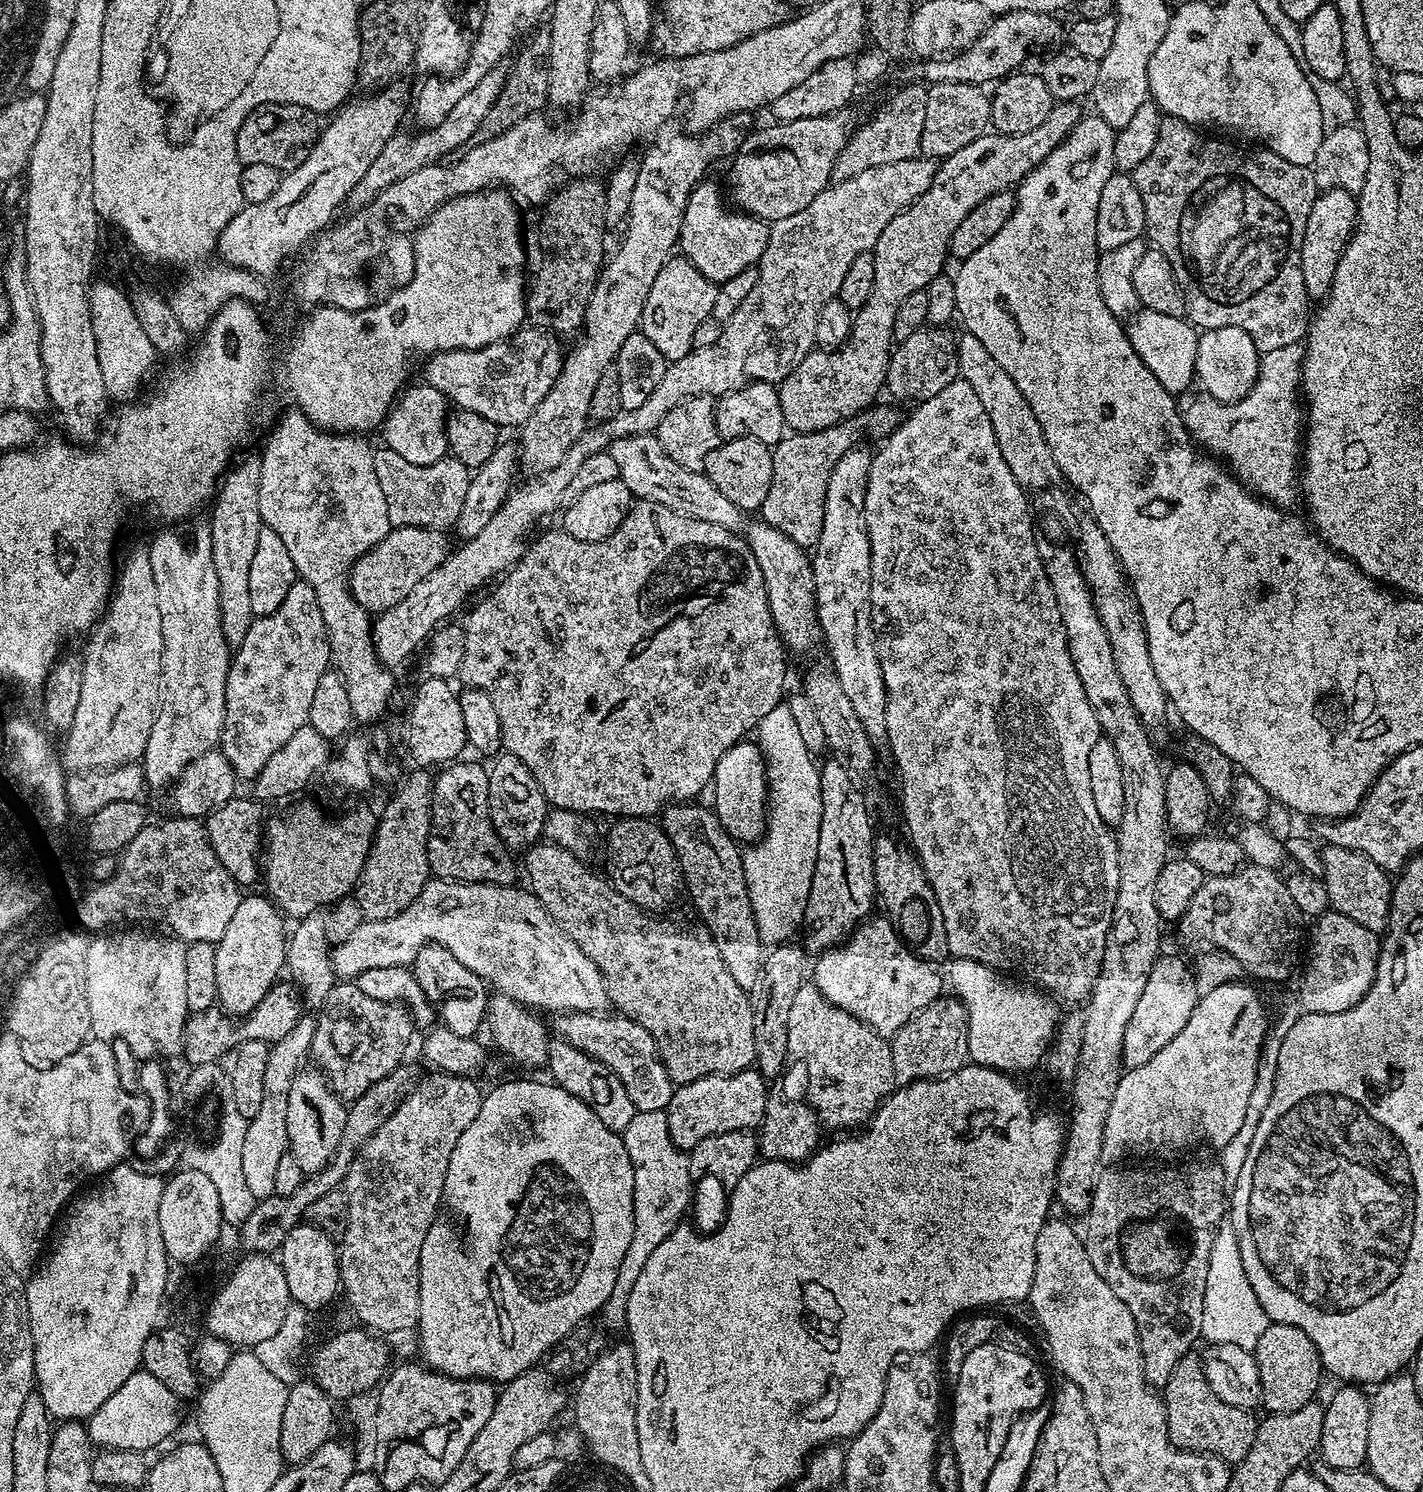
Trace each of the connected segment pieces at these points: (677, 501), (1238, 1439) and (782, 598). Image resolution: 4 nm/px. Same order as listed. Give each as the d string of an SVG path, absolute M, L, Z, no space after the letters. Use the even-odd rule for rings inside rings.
M655 435L623 436L613 440L608 451L617 463L620 480L632 492L635 499L658 502L667 509L674 510L686 517L698 518L702 522L714 522L714 526L722 526L726 530L739 533L745 527L746 516L740 511L722 490L708 481L703 471L686 470L674 462Z
M1190 1351L1174 1366L1174 1374L1170 1374L1170 1382L1162 1390L1162 1399L1166 1406L1166 1422L1168 1423L1168 1433L1170 1438L1180 1448L1185 1448L1187 1452L1204 1452L1208 1456L1217 1456L1219 1460L1225 1460L1230 1466L1242 1462L1246 1454L1253 1445L1257 1427L1257 1417L1252 1417L1253 1413L1246 1408L1230 1406L1230 1402L1222 1402L1214 1390L1210 1390L1210 1382L1206 1382L1204 1373L1204 1361L1195 1351Z
M763 522L749 523L746 528L746 543L762 570L762 578L772 611L772 621L780 634L785 649L796 652L812 652L822 644L820 619L816 613L816 587L809 553L774 526Z

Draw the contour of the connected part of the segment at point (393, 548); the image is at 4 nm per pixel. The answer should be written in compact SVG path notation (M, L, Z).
M406 526L405 528L393 528L370 549L358 562L354 562L352 573L348 576L348 589L353 598L369 614L379 614L398 606L422 578L434 574L438 566L450 554L448 540L443 531L438 528L419 528L418 526Z

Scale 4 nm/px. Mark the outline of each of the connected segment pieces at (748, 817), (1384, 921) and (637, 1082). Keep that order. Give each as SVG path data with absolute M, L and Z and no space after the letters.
M741 742L722 754L710 785L711 792L716 817L733 840L754 842L760 838L766 826L768 777L764 754L755 743Z
M1327 845L1320 857L1324 871L1322 879L1331 911L1358 922L1358 926L1366 926L1366 930L1383 933L1388 927L1388 914L1392 909L1394 884L1389 873L1384 872L1378 862L1370 862L1366 854L1358 854L1358 850L1346 850L1342 846Z
M569 1012L555 1017L554 1032L561 1040L568 1040L570 1046L576 1046L590 1058L602 1062L612 1075L622 1082L630 1102L634 1102L637 1112L664 1112L674 1091L671 1078L668 1077L660 1055L656 1049L650 1030L635 1024L626 1016L619 1014L601 1014L598 1012Z

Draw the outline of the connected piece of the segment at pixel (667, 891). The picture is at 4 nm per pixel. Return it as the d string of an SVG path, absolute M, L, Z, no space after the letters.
M620 818L613 824L604 840L603 871L609 885L644 911L663 913L663 908L670 907L682 892L680 863L670 838L652 818Z

